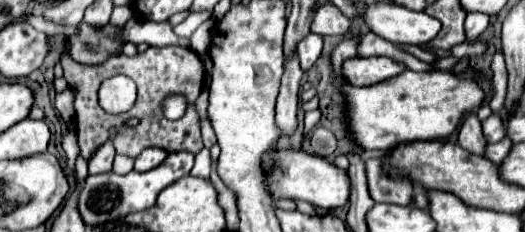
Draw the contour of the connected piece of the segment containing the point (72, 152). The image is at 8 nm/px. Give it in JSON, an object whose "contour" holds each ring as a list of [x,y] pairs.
{"contour":[[[69,129],[69,131],[63,135],[61,145],[63,145],[63,151],[65,151],[65,155],[67,155],[67,165],[69,165],[71,169],[75,169],[75,161],[77,161],[77,157],[79,157],[77,133],[75,133],[73,129]]]}

